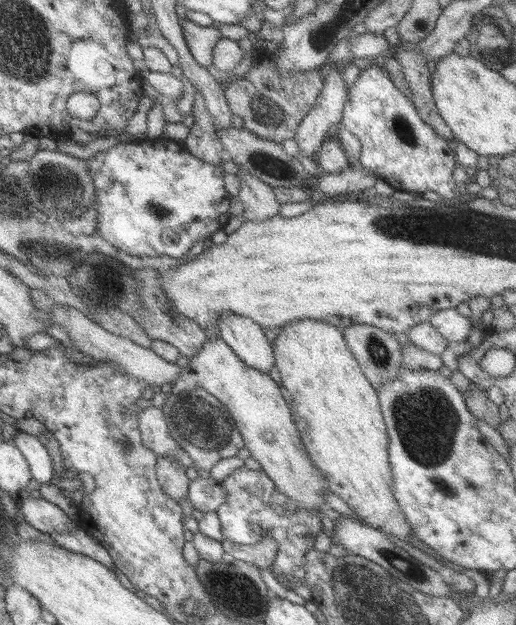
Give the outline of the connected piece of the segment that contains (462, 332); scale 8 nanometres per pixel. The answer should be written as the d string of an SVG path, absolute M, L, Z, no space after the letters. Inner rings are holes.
M454 308L433 313L428 318L428 323L448 342L464 342L471 330L469 318L460 315Z

